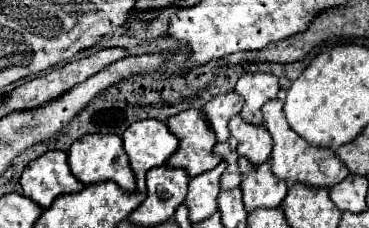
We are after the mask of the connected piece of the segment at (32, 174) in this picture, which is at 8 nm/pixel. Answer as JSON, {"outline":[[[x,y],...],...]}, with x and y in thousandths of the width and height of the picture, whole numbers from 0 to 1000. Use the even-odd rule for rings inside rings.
{"outline":[[[130,662],[81,706],[54,776],[54,811],[65,855],[98,882],[114,917],[130,917],[157,855],[211,846],[228,829],[228,803],[217,803],[179,724],[173,662]]]}

